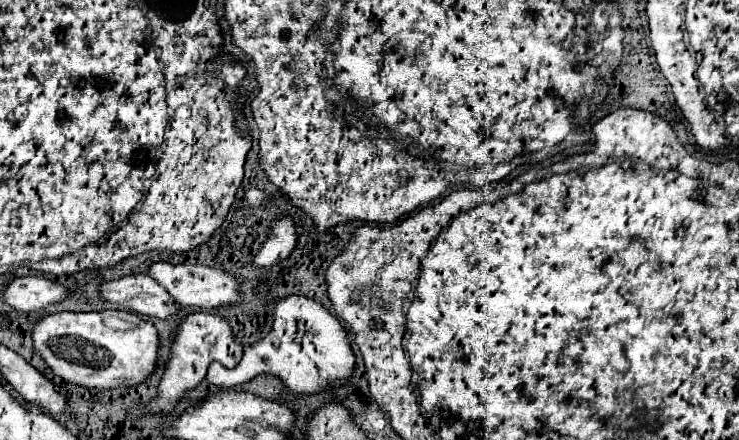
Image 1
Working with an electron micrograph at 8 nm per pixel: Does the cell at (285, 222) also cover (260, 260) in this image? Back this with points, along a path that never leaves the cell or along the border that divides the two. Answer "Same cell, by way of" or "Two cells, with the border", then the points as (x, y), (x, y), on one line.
Same cell, by way of (275, 246)

